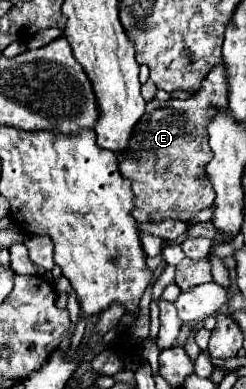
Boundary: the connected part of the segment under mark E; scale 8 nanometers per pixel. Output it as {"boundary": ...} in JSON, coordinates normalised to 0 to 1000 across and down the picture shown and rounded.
{"boundary":[[[907,162],[874,167],[874,177],[841,188],[825,219],[768,254],[622,254],[598,265],[589,296],[557,316],[524,378],[492,398],[484,419],[492,450],[541,470],[549,522],[533,553],[557,573],[646,573],[671,563],[768,568],[801,542],[866,527],[874,491],[833,445],[833,424],[858,414],[841,321],[907,275],[923,275]]]}

